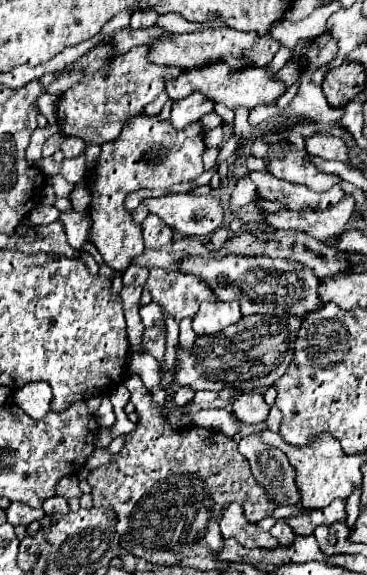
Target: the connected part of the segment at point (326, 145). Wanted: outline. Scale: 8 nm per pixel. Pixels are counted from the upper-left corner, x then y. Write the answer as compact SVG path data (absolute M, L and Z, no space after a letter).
M314 134L312 138L306 140L306 150L308 154L320 156L324 160L340 160L344 164L348 162L348 150L340 138L334 136L324 136L324 134Z

